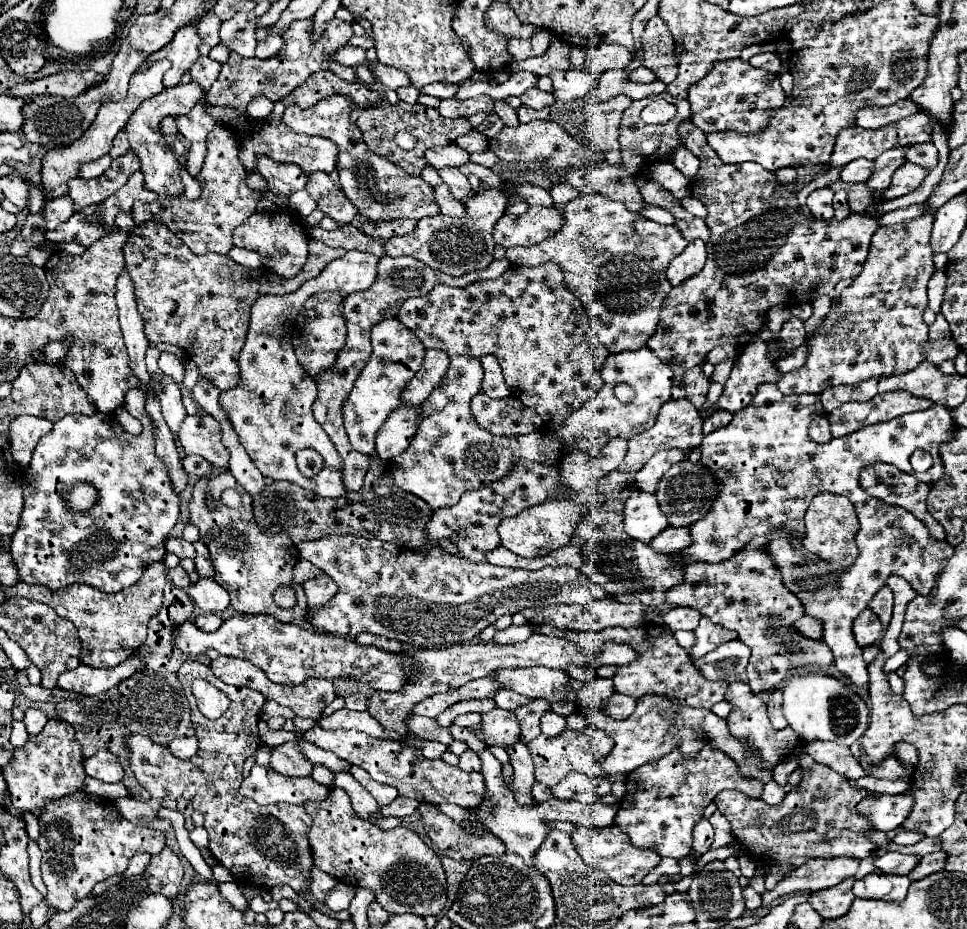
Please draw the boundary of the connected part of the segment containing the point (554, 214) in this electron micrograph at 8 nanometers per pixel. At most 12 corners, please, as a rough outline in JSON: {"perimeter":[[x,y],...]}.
{"perimeter":[[529,207],[503,215],[493,239],[531,247],[563,229],[553,207]]}

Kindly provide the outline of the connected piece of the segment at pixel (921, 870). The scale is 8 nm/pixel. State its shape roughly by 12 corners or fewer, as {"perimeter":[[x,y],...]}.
{"perimeter":[[941,851],[917,861],[907,877],[919,881],[941,871],[947,863]]}

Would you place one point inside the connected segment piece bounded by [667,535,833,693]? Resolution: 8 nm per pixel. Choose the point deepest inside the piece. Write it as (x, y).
(745, 593)

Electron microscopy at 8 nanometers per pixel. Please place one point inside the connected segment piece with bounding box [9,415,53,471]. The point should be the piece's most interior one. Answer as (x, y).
(24, 431)

